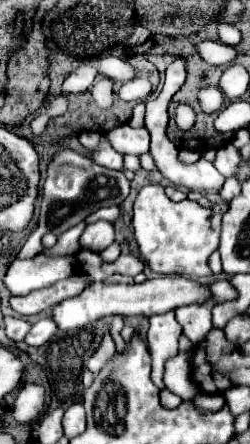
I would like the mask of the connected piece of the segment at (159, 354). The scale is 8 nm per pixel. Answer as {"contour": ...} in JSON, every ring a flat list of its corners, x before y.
{"contour":[[150,317,150,329,148,329,148,347,152,355,152,381,164,389,162,375,164,375,164,361,174,357,176,347,170,343,170,329,180,329,176,319,154,319]]}

